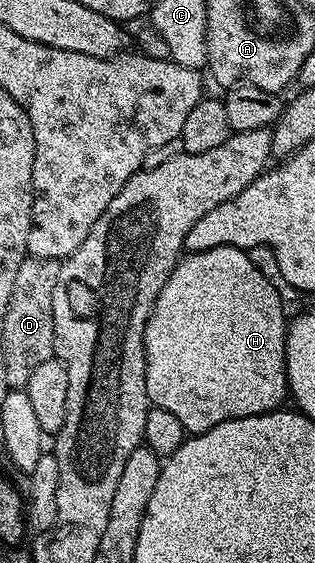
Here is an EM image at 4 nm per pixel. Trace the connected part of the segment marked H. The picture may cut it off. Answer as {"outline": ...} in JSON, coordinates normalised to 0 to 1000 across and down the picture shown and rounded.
{"outline":[[[676,439],[657,446],[619,446],[594,451],[587,456],[568,458],[565,469],[552,472],[552,481],[533,492],[533,499],[508,513],[508,520],[495,528],[489,536],[489,547],[476,551],[476,561],[463,572],[463,583],[457,584],[457,613],[463,615],[463,702],[473,705],[486,721],[505,723],[508,726],[533,726],[533,734],[546,734],[565,746],[571,755],[584,755],[584,762],[603,773],[632,773],[648,769],[660,762],[673,762],[686,755],[698,755],[711,748],[737,748],[740,744],[771,744],[790,737],[835,737],[854,730],[886,728],[898,721],[895,714],[911,714],[914,709],[914,689],[908,684],[908,584],[914,579],[914,560],[905,560],[902,540],[895,529],[883,526],[883,517],[851,499],[851,492],[838,492],[838,485],[816,474],[810,467],[794,462],[790,451],[765,439]]]}

